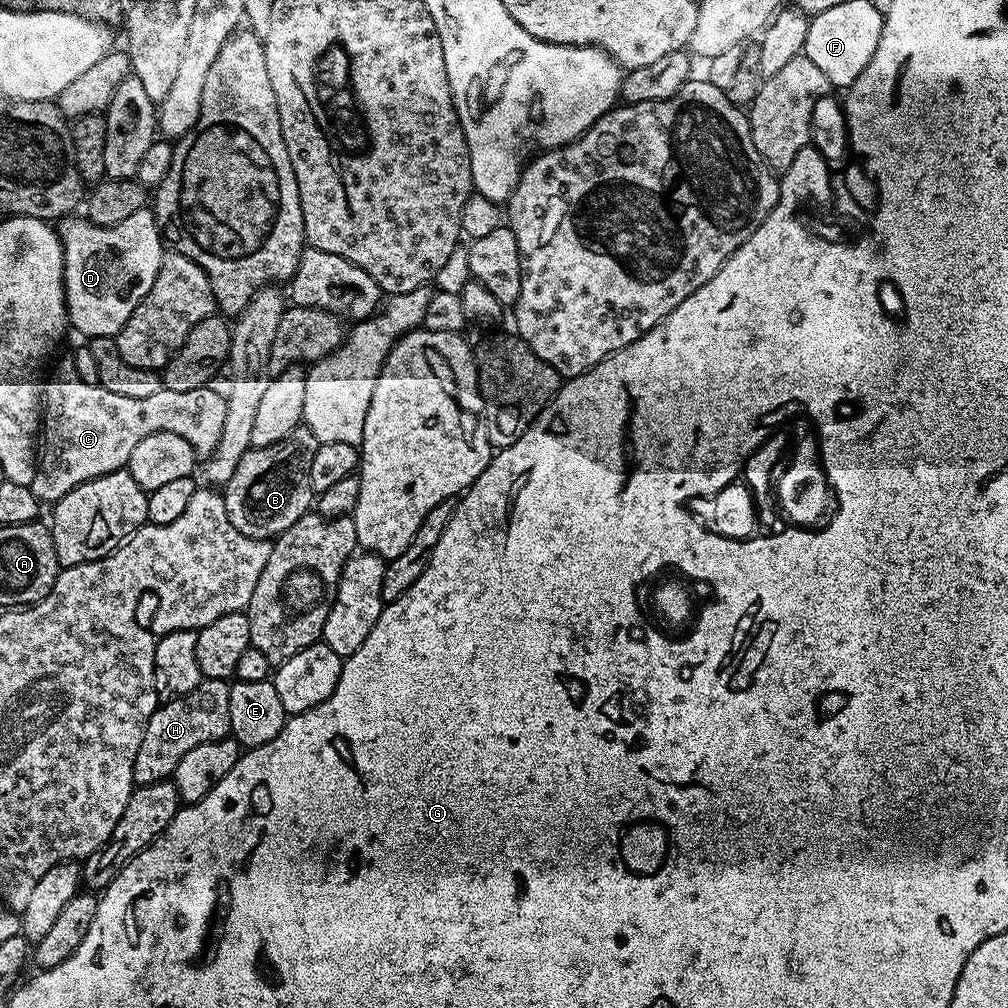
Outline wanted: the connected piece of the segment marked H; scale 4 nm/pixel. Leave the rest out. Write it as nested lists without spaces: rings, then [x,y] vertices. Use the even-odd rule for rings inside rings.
[[[201,679],[200,685],[184,696],[165,699],[146,722],[146,730],[142,734],[142,746],[138,746],[138,754],[134,758],[133,785],[153,784],[159,780],[168,780],[176,772],[182,757],[194,750],[194,746],[202,746],[202,742],[229,739],[230,726],[230,690],[227,680]]]

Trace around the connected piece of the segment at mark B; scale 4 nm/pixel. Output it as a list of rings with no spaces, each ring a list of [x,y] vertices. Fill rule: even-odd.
[[[301,426],[286,438],[282,438],[282,442],[274,442],[274,446],[251,447],[246,454],[242,454],[242,462],[238,462],[230,482],[222,489],[226,514],[230,514],[234,530],[246,534],[246,538],[272,540],[283,534],[290,526],[294,526],[298,518],[305,516],[314,504],[314,493],[310,486],[310,466],[314,463],[314,454],[319,445],[320,441],[316,435],[306,426]]]

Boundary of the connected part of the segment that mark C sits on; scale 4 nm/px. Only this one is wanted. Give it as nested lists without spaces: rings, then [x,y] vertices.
[[[68,354],[64,356],[56,364],[56,373],[52,376],[49,384],[45,383],[42,388],[42,423],[40,443],[37,451],[37,463],[34,474],[34,480],[31,483],[30,490],[42,504],[55,504],[65,497],[70,490],[85,484],[95,476],[105,476],[106,473],[121,471],[130,458],[130,450],[134,450],[134,446],[138,446],[138,442],[142,442],[142,438],[150,438],[150,434],[155,432],[165,432],[166,434],[178,434],[178,438],[186,438],[186,442],[190,442],[190,446],[196,451],[197,457],[207,458],[211,456],[214,446],[218,446],[218,438],[222,438],[222,426],[226,423],[226,396],[223,391],[215,392],[215,387],[205,386],[198,390],[170,390],[161,386],[158,394],[149,394],[146,398],[122,398],[122,394],[110,394],[110,390],[99,387],[94,384],[82,382],[82,378],[78,378],[76,373],[75,355]]]

